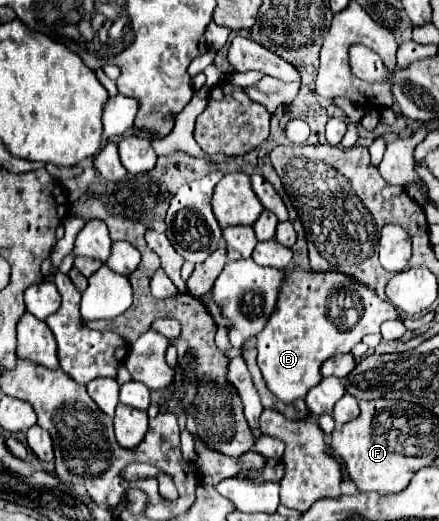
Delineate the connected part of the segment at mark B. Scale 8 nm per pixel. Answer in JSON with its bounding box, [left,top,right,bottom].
[257,269,401,403]

